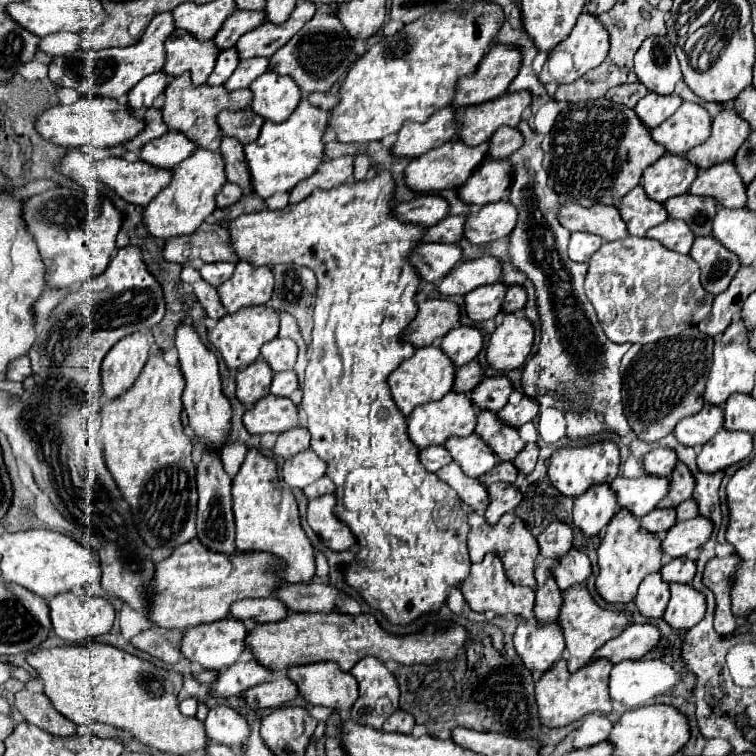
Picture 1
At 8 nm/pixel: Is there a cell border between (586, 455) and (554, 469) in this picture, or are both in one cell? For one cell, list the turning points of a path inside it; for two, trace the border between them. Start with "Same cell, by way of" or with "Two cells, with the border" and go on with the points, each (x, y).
Same cell, by way of (561, 475)

